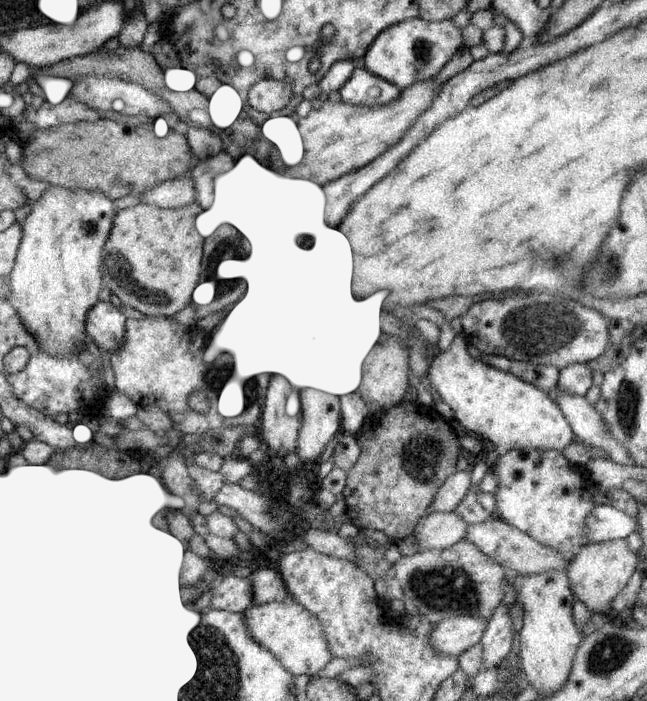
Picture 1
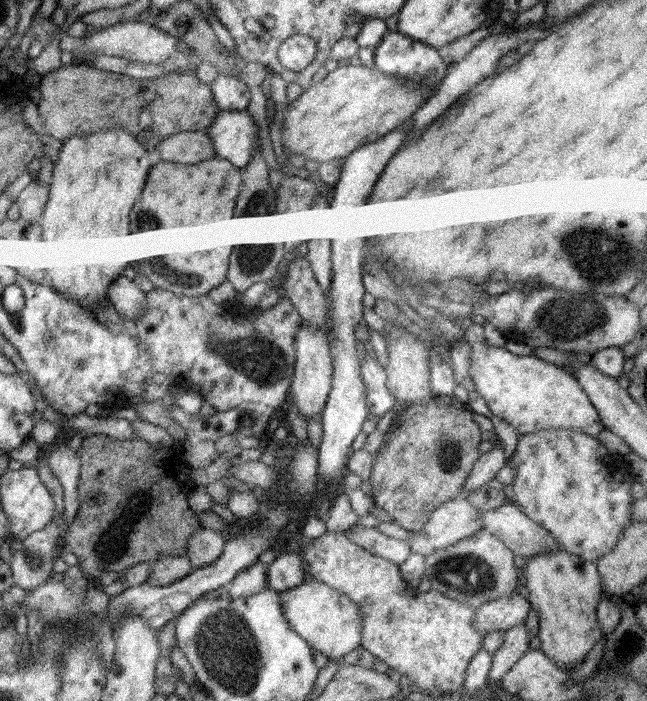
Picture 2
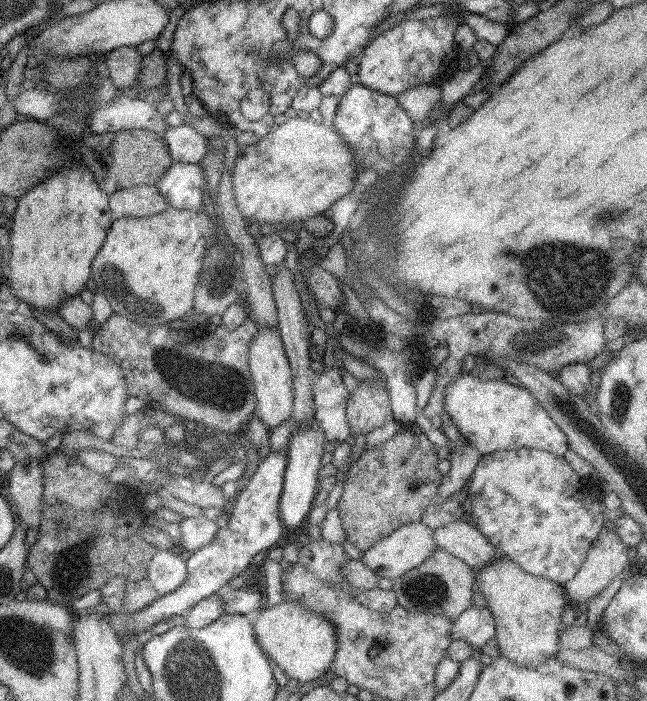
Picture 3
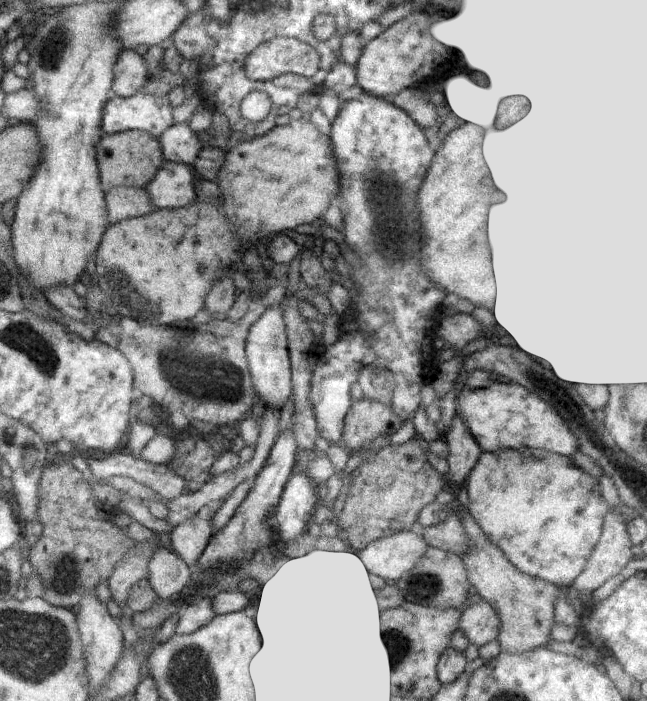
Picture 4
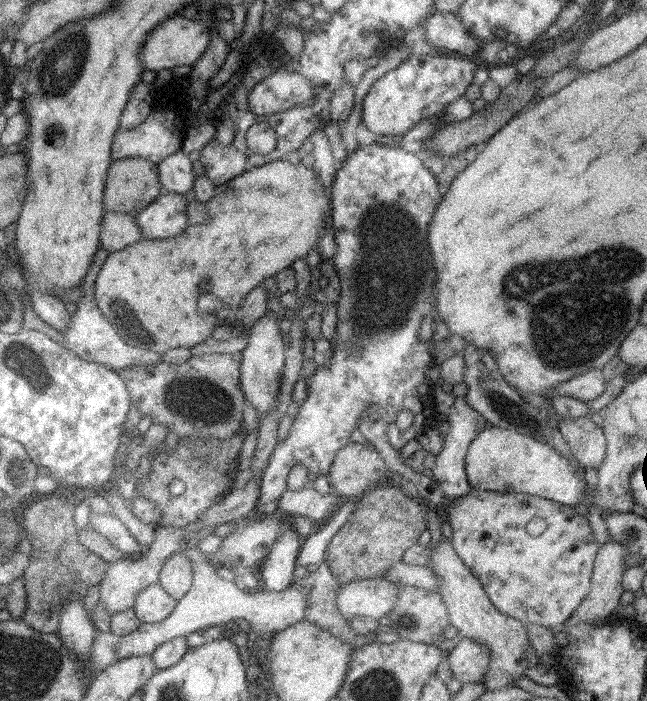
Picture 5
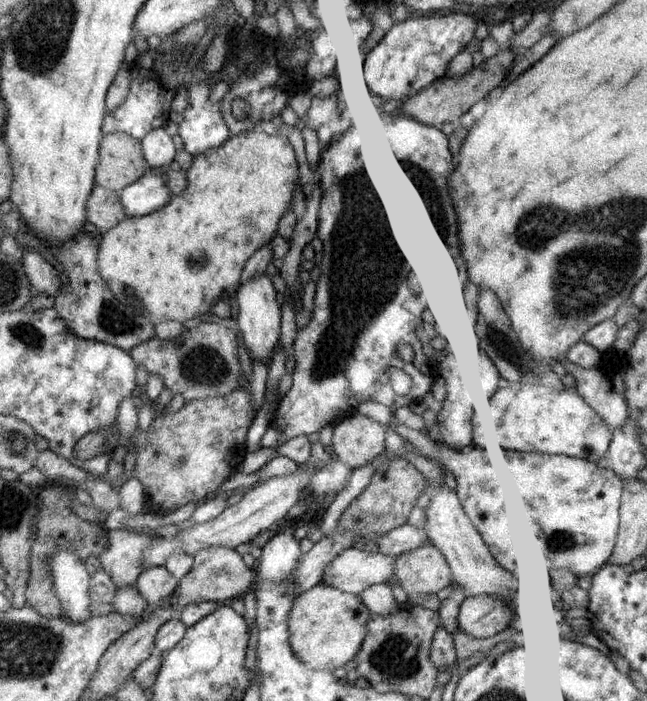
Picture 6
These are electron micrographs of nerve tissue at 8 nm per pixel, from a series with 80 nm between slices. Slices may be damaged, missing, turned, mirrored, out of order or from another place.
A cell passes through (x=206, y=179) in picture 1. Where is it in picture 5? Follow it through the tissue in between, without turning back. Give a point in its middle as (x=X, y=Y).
(x=166, y=218)

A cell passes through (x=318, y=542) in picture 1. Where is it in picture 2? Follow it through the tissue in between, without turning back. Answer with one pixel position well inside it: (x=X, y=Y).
(x=372, y=540)

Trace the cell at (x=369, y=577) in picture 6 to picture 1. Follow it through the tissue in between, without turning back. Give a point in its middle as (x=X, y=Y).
(x=440, y=530)

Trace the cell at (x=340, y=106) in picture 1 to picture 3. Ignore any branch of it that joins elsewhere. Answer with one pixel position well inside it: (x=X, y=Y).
(x=297, y=172)

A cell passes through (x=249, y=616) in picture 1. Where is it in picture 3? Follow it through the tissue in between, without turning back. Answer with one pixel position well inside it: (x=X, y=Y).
(x=303, y=644)

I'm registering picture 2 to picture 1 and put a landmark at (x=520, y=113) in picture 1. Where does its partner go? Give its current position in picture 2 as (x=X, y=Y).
(x=551, y=73)

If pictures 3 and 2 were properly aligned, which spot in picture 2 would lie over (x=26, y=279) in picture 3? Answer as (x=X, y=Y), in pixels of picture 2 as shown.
(x=65, y=227)

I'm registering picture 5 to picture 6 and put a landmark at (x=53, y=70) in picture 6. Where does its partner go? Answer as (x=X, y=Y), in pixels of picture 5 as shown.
(x=70, y=91)

